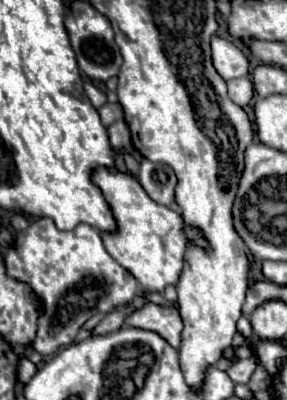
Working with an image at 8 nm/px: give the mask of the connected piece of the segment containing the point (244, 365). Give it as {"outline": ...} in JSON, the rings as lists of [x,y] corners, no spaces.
{"outline":[[[250,355],[248,359],[238,359],[234,357],[232,359],[232,365],[226,369],[228,377],[234,381],[234,383],[248,383],[248,379],[252,377],[252,373],[256,371],[258,367],[258,359],[256,355]]]}

